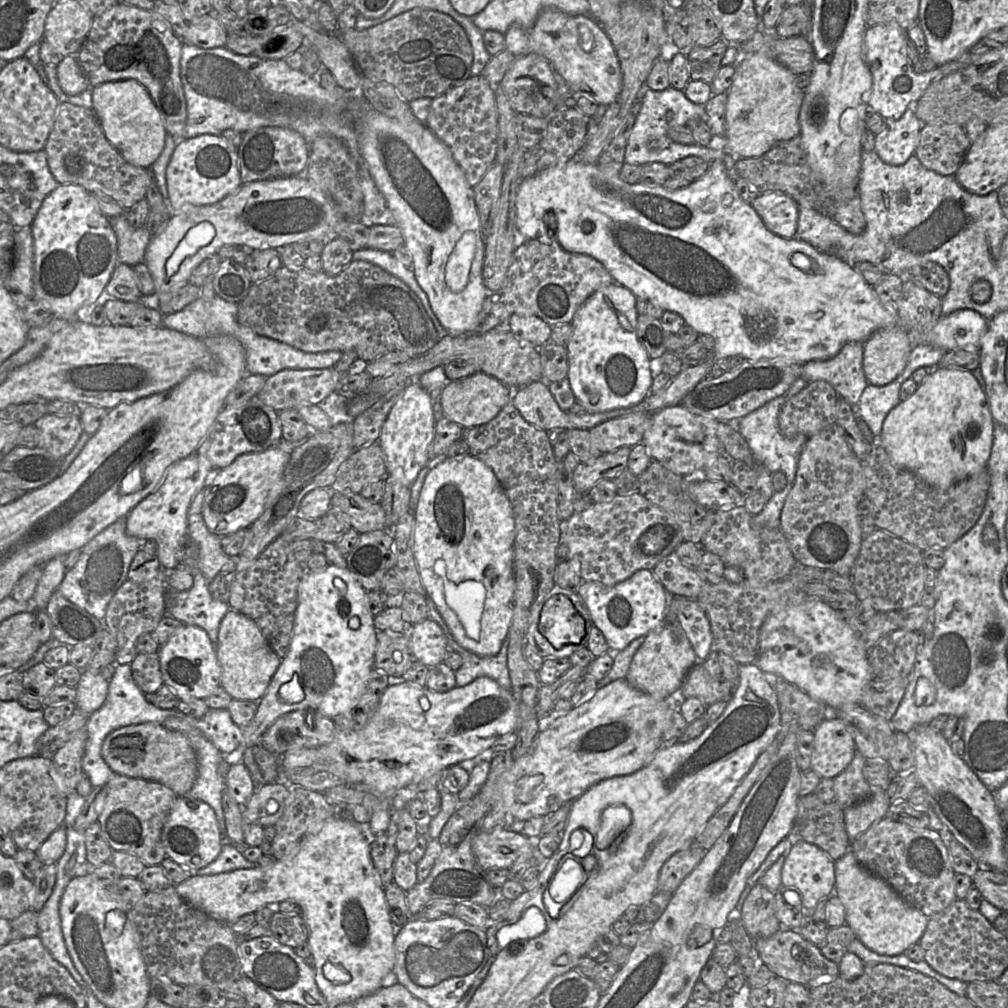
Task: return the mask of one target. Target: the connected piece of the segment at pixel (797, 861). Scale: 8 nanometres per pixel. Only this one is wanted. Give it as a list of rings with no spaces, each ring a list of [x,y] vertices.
[[[800,841],[793,845],[782,868],[782,885],[796,887],[802,894],[805,912],[811,913],[821,899],[828,899],[835,891],[835,861],[818,846]]]

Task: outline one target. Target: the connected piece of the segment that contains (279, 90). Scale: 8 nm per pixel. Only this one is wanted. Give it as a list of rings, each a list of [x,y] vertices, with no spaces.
[[[183,44],[182,46],[182,50],[181,50],[181,60],[180,60],[180,77],[181,77],[181,81],[182,81],[182,85],[183,85],[183,90],[184,90],[184,96],[185,96],[185,99],[186,99],[186,108],[187,108],[187,121],[186,121],[186,126],[185,126],[185,129],[184,129],[184,132],[183,132],[183,139],[174,139],[172,137],[172,135],[170,135],[169,133],[166,134],[166,138],[165,138],[165,145],[164,145],[164,148],[160,154],[160,156],[158,157],[158,159],[152,164],[152,166],[150,167],[151,170],[153,171],[154,173],[154,176],[155,176],[155,179],[156,179],[156,182],[157,182],[157,186],[162,194],[162,197],[163,199],[165,200],[165,204],[167,206],[169,206],[169,199],[168,199],[168,191],[167,191],[167,181],[166,181],[166,170],[167,170],[167,166],[169,164],[169,161],[171,159],[171,156],[173,154],[173,151],[178,143],[179,140],[184,140],[184,139],[189,139],[189,138],[193,138],[195,136],[198,136],[198,135],[201,135],[201,134],[213,134],[213,135],[220,135],[223,131],[227,130],[227,129],[233,129],[233,130],[237,130],[241,133],[246,133],[248,131],[251,131],[251,130],[254,130],[254,129],[258,129],[258,128],[261,128],[261,127],[268,127],[268,126],[274,126],[274,127],[283,127],[283,128],[289,128],[291,130],[294,130],[298,133],[300,133],[304,139],[306,140],[306,142],[311,145],[318,137],[321,137],[321,136],[325,136],[325,135],[332,135],[332,136],[335,136],[337,138],[339,138],[344,144],[345,146],[348,148],[350,154],[354,157],[354,159],[356,160],[357,164],[358,164],[358,167],[359,167],[359,174],[360,174],[360,178],[361,178],[361,186],[362,186],[362,191],[363,191],[363,195],[364,195],[364,216],[363,216],[363,220],[362,220],[362,223],[367,225],[367,226],[373,226],[373,225],[388,225],[388,226],[395,226],[396,225],[396,219],[395,217],[393,216],[391,210],[389,209],[387,203],[386,203],[386,200],[385,198],[383,197],[383,195],[380,193],[380,191],[378,190],[371,174],[370,174],[370,171],[369,171],[369,168],[368,168],[368,165],[367,163],[365,162],[365,160],[363,159],[361,153],[360,153],[360,149],[359,149],[359,145],[358,145],[358,136],[357,136],[357,133],[354,129],[354,126],[353,126],[353,121],[351,119],[351,116],[350,114],[348,113],[347,109],[346,109],[346,101],[345,100],[338,100],[335,96],[333,96],[330,92],[328,92],[326,89],[324,89],[319,81],[318,81],[318,78],[317,77],[312,77],[312,76],[308,76],[306,75],[303,71],[301,70],[295,70],[295,69],[292,69],[291,67],[289,67],[287,65],[287,63],[284,61],[284,60],[265,60],[265,59],[262,59],[262,58],[259,58],[257,56],[254,56],[254,55],[239,55],[239,54],[235,54],[233,52],[231,52],[230,50],[228,50],[226,47],[218,47],[218,48],[211,48],[211,49],[203,49],[203,48],[199,48],[197,46],[194,46],[194,45],[190,45],[190,44]]]

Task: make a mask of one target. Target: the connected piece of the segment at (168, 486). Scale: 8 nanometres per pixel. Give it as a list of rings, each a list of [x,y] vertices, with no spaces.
[[[197,453],[181,459],[168,468],[160,485],[126,516],[127,534],[139,539],[154,540],[157,543],[158,560],[165,570],[173,570],[182,561],[188,544],[188,508],[213,473],[209,461]]]

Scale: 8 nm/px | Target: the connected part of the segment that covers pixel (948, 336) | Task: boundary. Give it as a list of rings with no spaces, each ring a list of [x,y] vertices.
[[[959,309],[941,316],[922,338],[944,351],[965,349],[978,351],[980,339],[986,332],[988,320],[970,309]]]

